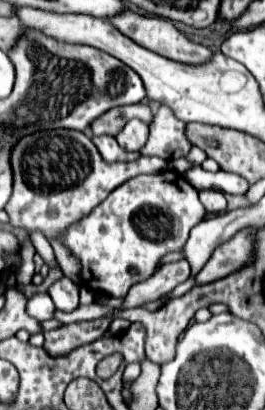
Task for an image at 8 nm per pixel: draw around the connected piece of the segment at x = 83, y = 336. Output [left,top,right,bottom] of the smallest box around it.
[43,318,111,356]

